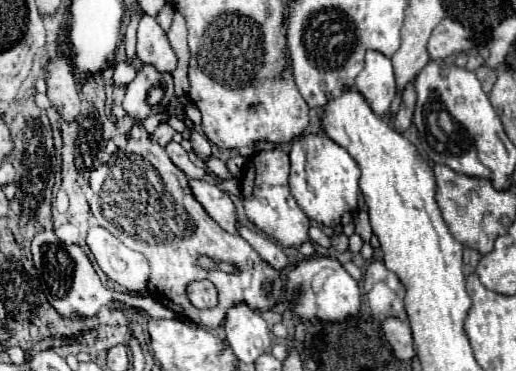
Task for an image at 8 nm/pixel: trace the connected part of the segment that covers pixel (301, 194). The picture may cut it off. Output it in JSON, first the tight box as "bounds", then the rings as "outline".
{"bounds":[290,134,360,226],"outline":[[[306,134],[292,144],[290,150],[290,190],[298,206],[324,226],[336,226],[346,212],[358,208],[360,168],[354,158],[334,140],[320,134]]]}

